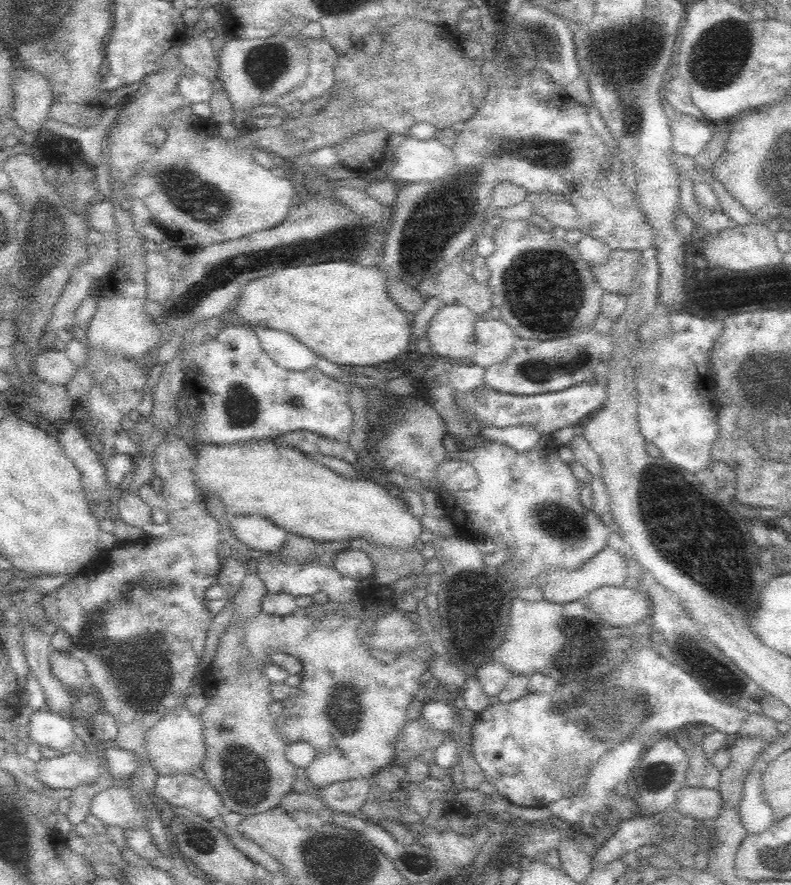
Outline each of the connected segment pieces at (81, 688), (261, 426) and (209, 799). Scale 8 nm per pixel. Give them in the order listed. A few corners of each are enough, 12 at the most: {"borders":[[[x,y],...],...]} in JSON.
{"borders":[[[70,652],[50,654],[52,672],[76,694],[94,692],[86,664]],[[288,332],[178,354],[204,444],[350,440],[348,386]],[[158,776],[156,800],[218,822],[224,802],[206,778]]]}

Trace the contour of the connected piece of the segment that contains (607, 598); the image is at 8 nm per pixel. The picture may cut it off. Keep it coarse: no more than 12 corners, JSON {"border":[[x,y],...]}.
{"border":[[600,586],[588,610],[610,626],[650,618],[650,596],[640,588]]}

